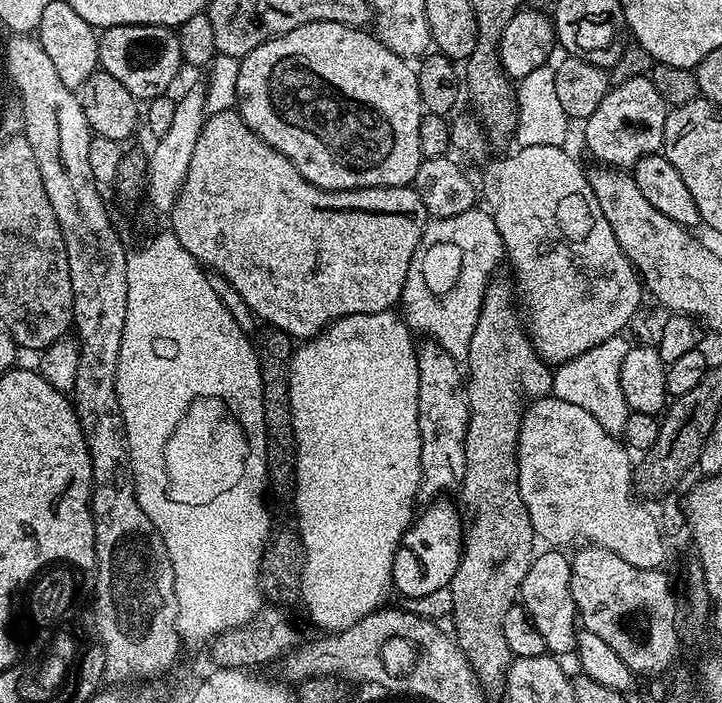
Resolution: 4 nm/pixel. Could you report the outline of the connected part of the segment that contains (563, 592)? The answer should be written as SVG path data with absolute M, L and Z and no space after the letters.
M544 550L541 554L533 555L532 564L526 570L526 578L522 578L520 587L519 603L530 614L538 634L542 634L542 642L545 649L552 654L561 654L560 652L571 653L576 647L576 638L578 635L578 613L574 594L570 590L570 574L572 573L572 561L560 550Z

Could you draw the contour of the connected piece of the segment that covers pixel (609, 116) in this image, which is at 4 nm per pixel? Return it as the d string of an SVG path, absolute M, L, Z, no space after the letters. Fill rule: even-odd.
M648 76L630 78L630 82L609 87L594 114L583 121L584 144L596 159L593 161L617 170L628 170L644 156L659 153L663 149L667 117L664 100L658 90L654 90L651 79Z

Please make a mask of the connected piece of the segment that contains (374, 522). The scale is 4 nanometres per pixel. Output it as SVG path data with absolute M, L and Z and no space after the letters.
M395 311L375 312L374 314L350 314L343 316L341 320L333 320L323 332L319 332L317 336L313 336L310 340L305 340L293 351L292 358L289 362L289 402L290 414L293 418L293 434L296 439L296 462L295 462L295 481L294 495L296 494L296 523L294 528L300 534L302 546L305 548L305 566L304 573L300 575L299 595L304 595L304 604L308 607L308 616L317 624L318 627L324 628L325 633L331 634L340 632L344 628L354 626L354 622L358 622L362 618L366 618L372 612L377 612L385 607L388 592L393 591L392 586L392 567L394 566L394 554L396 553L396 545L400 543L400 539L404 537L404 532L414 519L414 511L416 500L420 496L420 474L421 474L421 456L422 456L422 438L418 434L418 362L416 361L417 341L414 339L414 333L407 323Z

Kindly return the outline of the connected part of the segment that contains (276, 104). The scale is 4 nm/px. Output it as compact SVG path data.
M310 22L306 26L290 30L284 36L267 40L262 46L250 50L250 54L246 54L239 63L235 107L240 117L246 122L246 126L250 126L250 130L254 130L254 134L258 134L258 138L262 138L262 142L266 142L274 150L278 150L278 154L288 158L298 170L298 174L306 178L306 182L327 192L341 192L355 188L403 188L415 181L422 159L418 146L422 107L419 84L416 81L417 69L408 65L411 63L405 57L391 52L371 31L342 26L338 22Z

